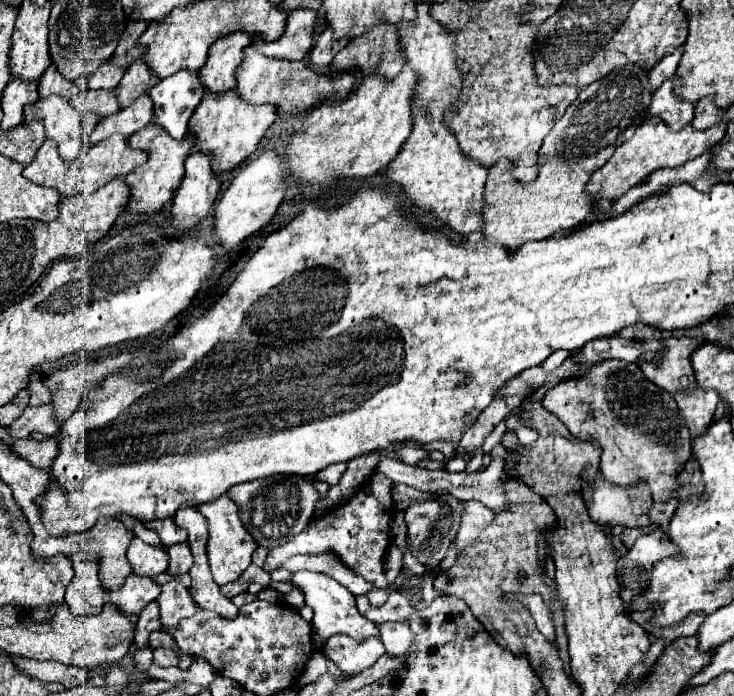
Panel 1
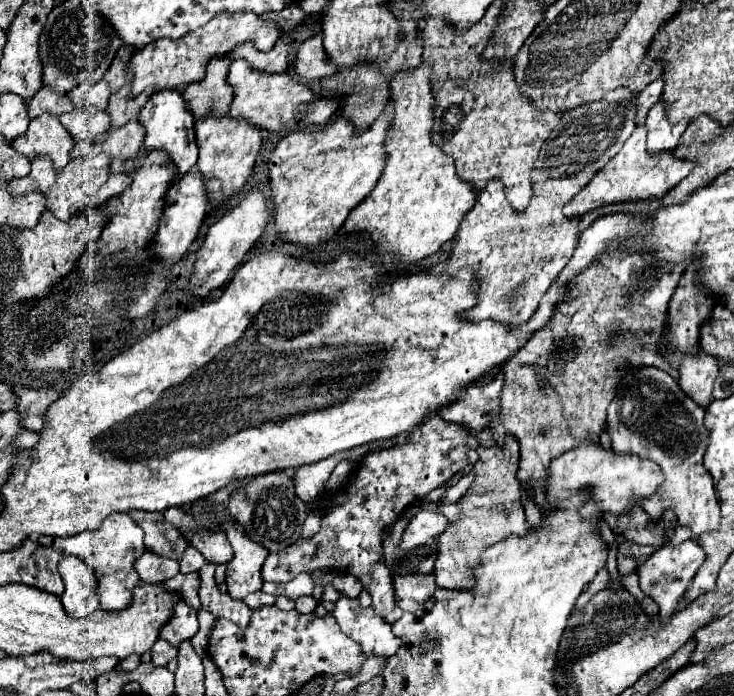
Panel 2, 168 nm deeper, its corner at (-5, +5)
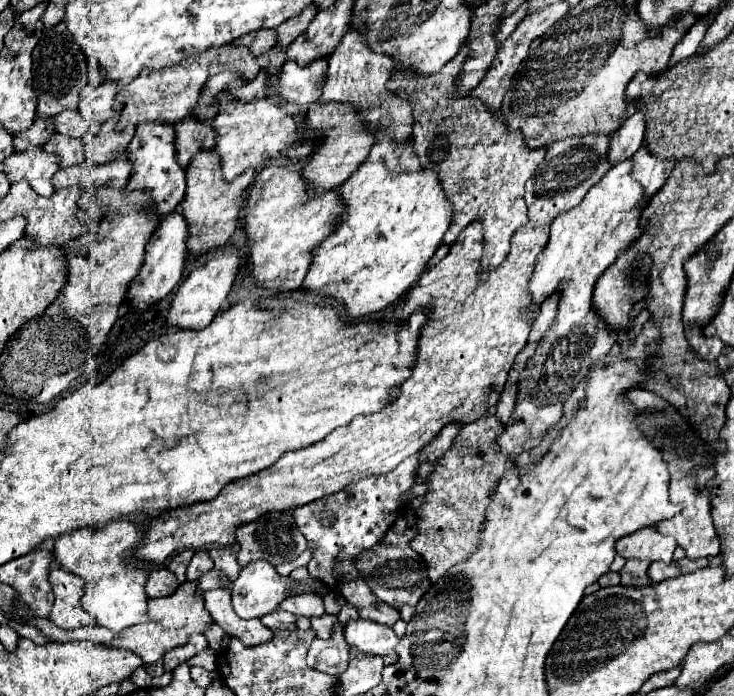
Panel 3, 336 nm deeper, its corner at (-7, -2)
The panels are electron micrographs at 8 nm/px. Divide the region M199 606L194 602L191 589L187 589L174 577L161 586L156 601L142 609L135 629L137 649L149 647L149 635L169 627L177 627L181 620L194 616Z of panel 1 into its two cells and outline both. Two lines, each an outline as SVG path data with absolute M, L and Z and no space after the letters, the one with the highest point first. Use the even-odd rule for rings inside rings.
M174 577L161 586L161 593L157 600L160 622L164 629L177 627L181 620L194 616L199 609L194 602L191 589L187 589Z
M149 602L142 609L135 629L135 645L137 649L149 647L149 635L154 631L164 630L160 622L158 603Z

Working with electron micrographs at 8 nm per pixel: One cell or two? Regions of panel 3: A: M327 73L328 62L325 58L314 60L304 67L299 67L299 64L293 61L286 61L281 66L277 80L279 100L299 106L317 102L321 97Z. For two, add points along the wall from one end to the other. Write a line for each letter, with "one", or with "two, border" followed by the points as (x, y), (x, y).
A: one

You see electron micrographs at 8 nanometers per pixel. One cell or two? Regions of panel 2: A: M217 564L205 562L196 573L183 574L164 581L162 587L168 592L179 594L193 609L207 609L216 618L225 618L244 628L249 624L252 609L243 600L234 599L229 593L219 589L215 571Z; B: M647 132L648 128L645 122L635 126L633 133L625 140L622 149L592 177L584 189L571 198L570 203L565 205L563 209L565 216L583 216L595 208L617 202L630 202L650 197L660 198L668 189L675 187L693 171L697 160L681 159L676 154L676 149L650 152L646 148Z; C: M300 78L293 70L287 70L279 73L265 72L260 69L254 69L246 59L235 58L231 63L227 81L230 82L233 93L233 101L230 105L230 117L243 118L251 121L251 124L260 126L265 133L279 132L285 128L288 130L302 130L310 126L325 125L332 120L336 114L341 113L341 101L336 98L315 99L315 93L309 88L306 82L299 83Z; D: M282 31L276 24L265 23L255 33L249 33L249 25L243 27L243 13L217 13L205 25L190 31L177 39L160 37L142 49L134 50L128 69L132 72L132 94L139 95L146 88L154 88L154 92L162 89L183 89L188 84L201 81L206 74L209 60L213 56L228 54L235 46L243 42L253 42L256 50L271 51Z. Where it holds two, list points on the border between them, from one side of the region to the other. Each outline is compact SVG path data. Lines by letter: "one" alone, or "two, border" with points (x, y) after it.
A: two, border (198, 572), (199, 585), (197, 595), (202, 606)
B: one
C: one
D: one

